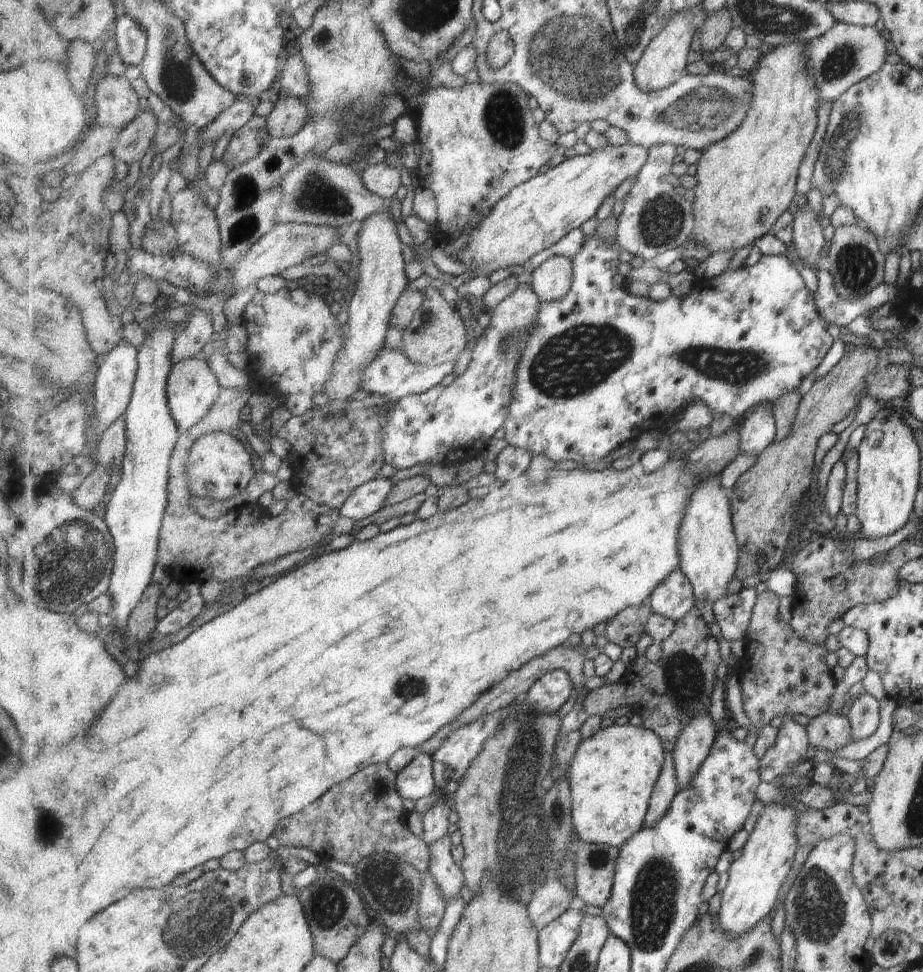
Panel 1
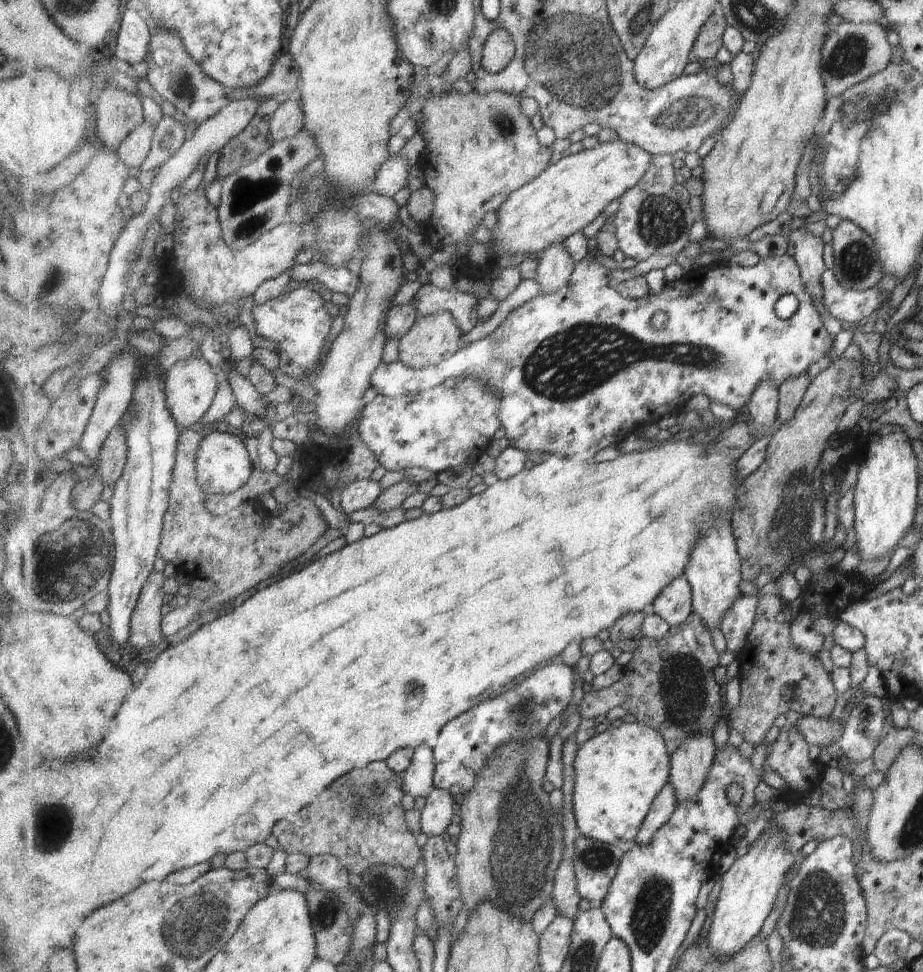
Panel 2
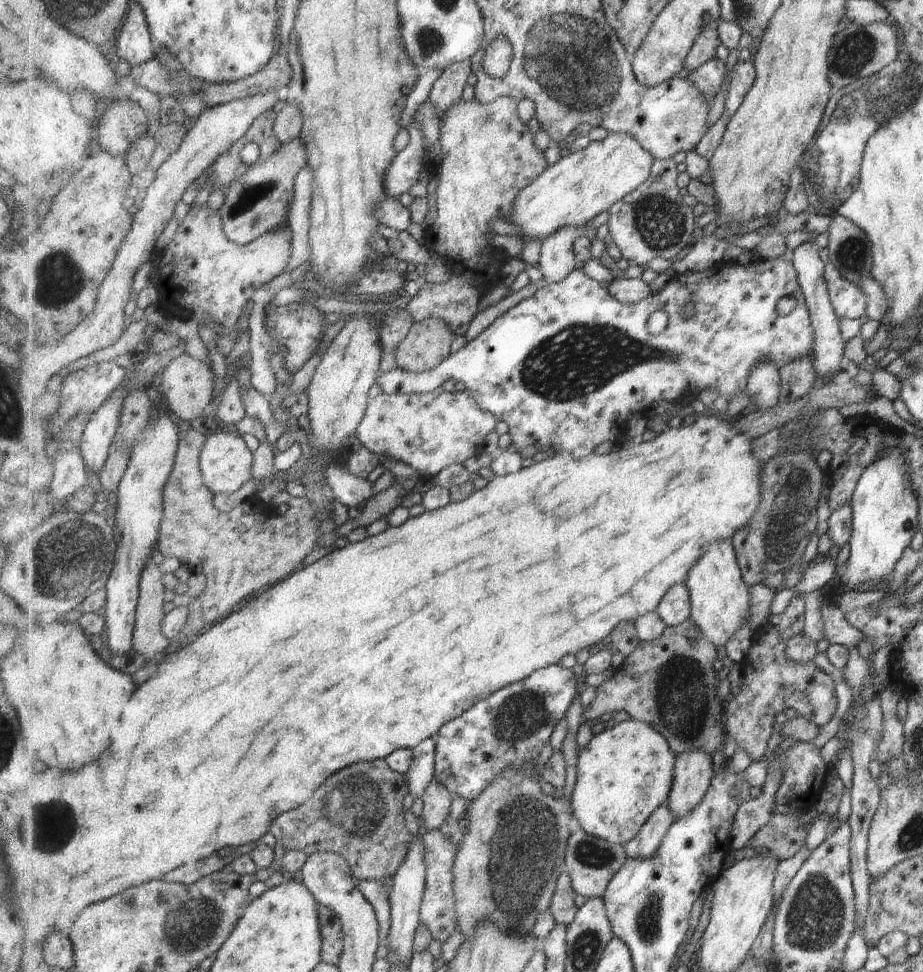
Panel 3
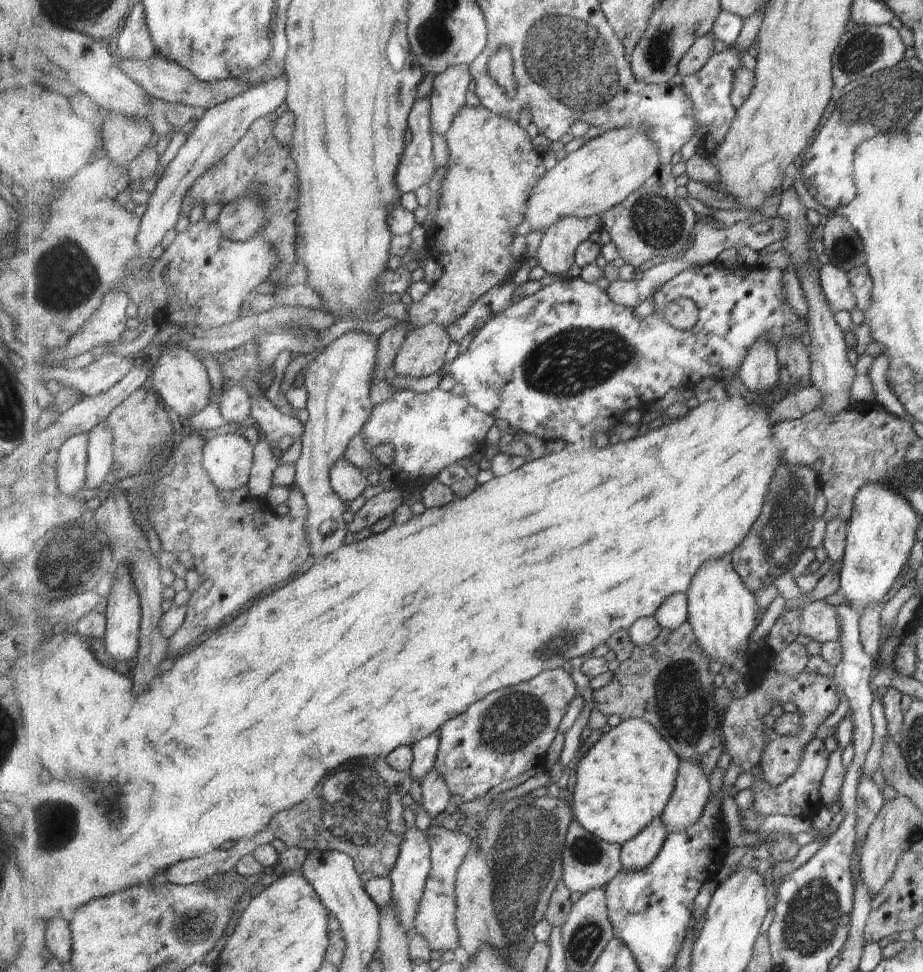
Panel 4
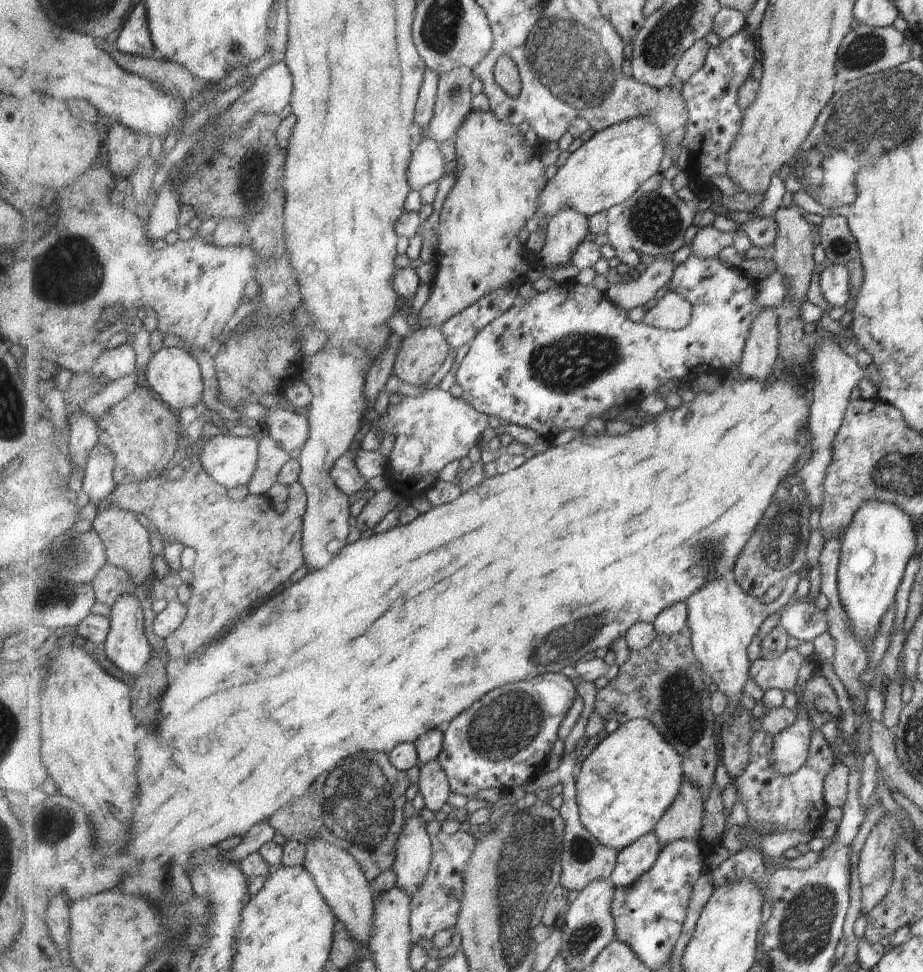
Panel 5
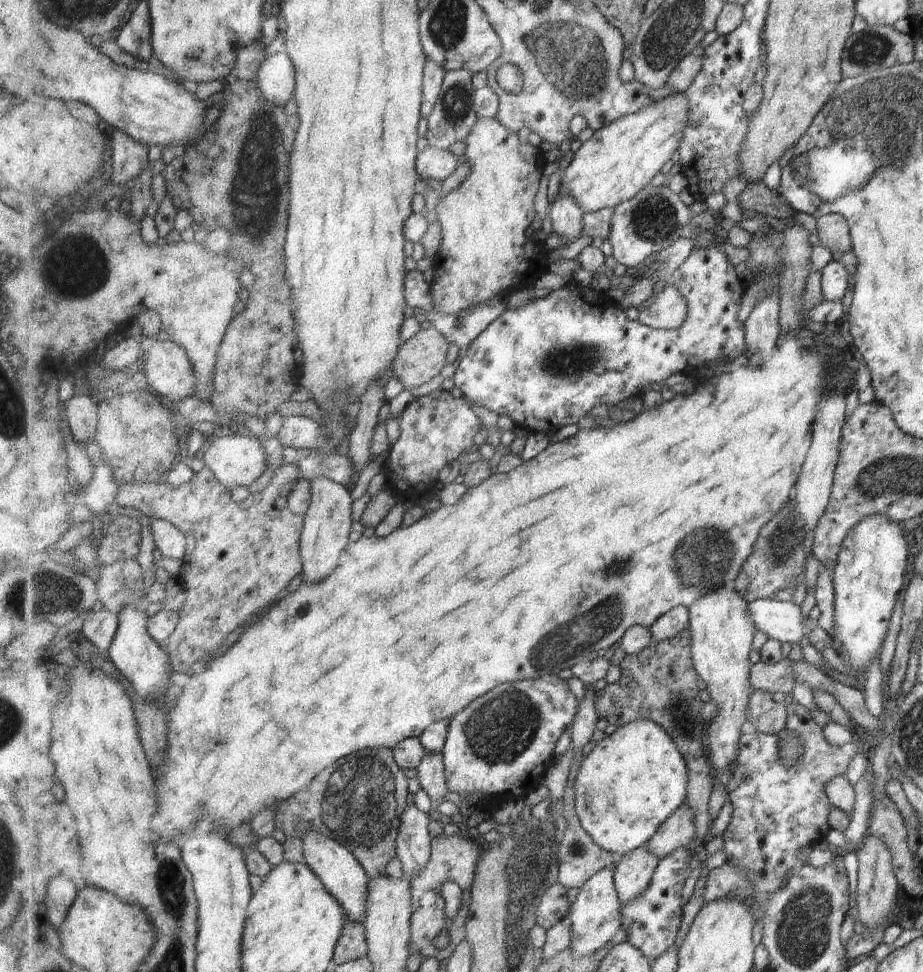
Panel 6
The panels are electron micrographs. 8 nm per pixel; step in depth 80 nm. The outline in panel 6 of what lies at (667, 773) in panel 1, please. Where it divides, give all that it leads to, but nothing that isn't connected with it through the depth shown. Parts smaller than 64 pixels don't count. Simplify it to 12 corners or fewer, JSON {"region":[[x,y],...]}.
{"region":[[647,845],[622,856],[615,887],[629,906],[646,896],[659,862]]}

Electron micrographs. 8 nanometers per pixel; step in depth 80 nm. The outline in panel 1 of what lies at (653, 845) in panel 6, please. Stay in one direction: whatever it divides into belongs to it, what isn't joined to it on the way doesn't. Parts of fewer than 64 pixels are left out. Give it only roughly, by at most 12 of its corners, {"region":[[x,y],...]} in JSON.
{"region":[[709,713],[682,730],[673,752],[679,788],[707,760],[718,730]]}

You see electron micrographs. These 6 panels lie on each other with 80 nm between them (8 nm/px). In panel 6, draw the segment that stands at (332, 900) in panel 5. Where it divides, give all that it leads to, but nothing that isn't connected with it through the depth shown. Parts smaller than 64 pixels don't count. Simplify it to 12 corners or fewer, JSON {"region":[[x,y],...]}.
{"region":[[311,830],[303,862],[366,927],[370,876],[345,844]]}

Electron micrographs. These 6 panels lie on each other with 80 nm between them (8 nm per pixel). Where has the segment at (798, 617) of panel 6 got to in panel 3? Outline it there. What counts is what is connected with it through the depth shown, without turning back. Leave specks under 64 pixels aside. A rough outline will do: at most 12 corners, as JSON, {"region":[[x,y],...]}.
{"region":[[823,600],[819,606],[823,638],[847,650],[862,634],[849,626],[839,608]]}

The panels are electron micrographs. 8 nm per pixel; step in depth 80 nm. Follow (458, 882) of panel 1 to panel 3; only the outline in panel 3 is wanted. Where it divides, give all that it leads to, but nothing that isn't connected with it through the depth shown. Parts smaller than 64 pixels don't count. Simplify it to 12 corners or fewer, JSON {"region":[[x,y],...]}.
{"region":[[439,829],[422,838],[421,918],[445,942],[458,925],[454,864],[459,845]]}

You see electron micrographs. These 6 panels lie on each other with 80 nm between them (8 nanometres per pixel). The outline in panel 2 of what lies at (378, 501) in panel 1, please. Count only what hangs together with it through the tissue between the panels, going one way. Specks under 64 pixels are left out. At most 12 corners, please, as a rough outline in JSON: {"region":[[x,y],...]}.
{"region":[[363,479],[343,489],[340,506],[347,515],[374,506],[384,490]]}

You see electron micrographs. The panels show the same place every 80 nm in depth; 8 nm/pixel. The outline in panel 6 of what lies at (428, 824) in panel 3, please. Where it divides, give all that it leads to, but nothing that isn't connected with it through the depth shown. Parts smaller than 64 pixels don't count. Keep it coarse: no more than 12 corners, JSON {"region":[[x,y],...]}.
{"region":[[427,754],[417,777],[433,811],[450,792],[442,754]]}

